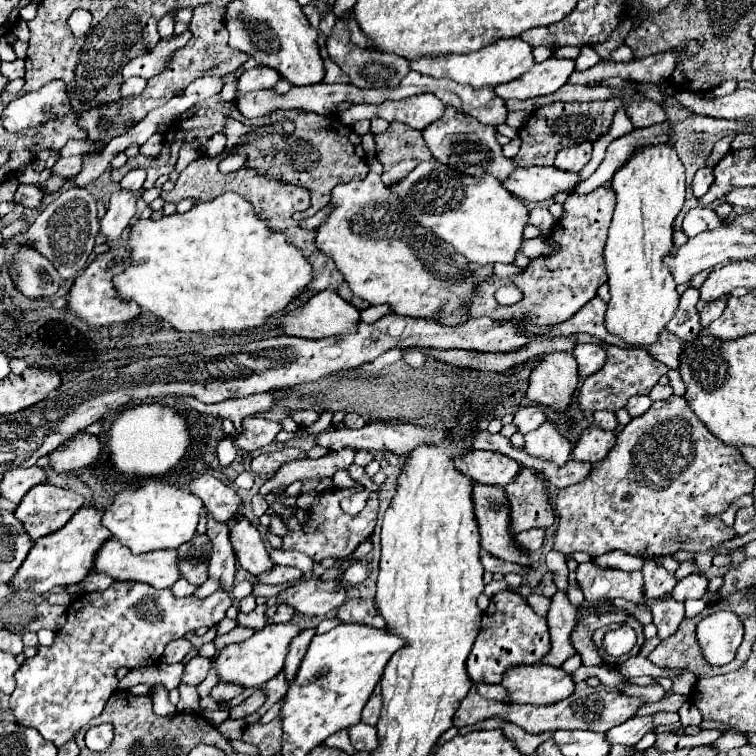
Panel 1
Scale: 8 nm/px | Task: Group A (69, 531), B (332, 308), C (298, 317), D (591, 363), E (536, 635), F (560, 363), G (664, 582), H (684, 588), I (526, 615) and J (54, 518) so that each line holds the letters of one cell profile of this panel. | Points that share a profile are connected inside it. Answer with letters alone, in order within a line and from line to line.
A
B C
D
E I
F
G
H
J

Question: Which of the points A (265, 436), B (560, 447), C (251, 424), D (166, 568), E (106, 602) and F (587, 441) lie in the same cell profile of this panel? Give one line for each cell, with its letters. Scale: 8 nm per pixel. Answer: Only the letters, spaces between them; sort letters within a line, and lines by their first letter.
A C
B
D
E
F

